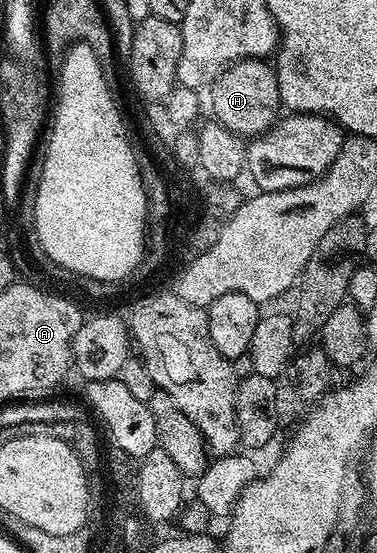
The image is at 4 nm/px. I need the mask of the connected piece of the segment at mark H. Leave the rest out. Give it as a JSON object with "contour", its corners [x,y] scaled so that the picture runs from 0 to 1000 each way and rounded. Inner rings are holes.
{"contour":[[[711,107],[626,108],[565,146],[560,165],[565,165],[562,215],[634,248],[687,246],[721,231],[740,215],[735,195],[745,188],[745,179],[735,134],[727,118]]]}

